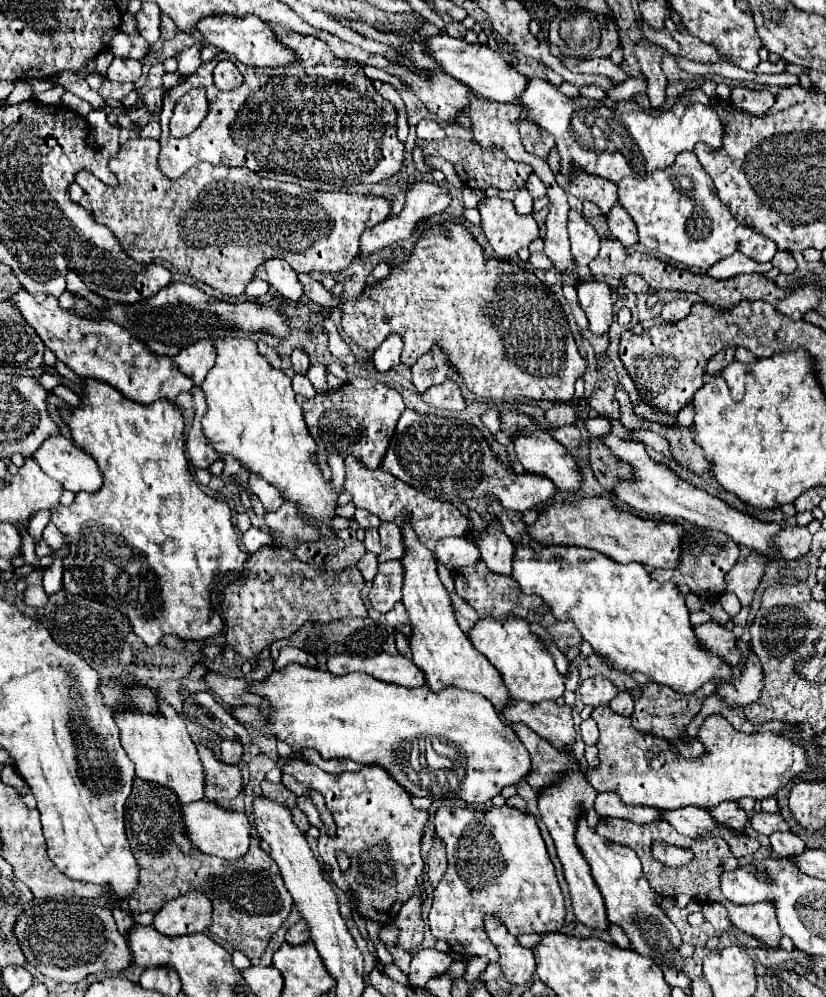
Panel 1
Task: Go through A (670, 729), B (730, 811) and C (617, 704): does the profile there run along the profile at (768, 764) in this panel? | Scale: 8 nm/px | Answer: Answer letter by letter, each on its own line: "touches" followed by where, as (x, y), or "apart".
A: touches (645, 732)
B: touches (724, 801)
C: touches (618, 712)

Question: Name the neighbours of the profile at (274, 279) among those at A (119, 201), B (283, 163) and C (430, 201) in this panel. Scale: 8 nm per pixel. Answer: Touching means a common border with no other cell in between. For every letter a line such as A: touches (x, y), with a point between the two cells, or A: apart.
A: touches (284, 260)
B: apart
C: apart

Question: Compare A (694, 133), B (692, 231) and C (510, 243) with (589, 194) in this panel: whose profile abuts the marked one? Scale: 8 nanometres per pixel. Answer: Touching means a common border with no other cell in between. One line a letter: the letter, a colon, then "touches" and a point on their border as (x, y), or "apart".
A: touches (588, 174)
B: touches (618, 194)
C: apart

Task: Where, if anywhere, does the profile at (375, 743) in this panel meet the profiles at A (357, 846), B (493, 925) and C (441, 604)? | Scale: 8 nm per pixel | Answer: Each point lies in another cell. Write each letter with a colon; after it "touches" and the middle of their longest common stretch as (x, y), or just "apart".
A: touches (391, 775)
B: apart
C: touches (465, 690)

